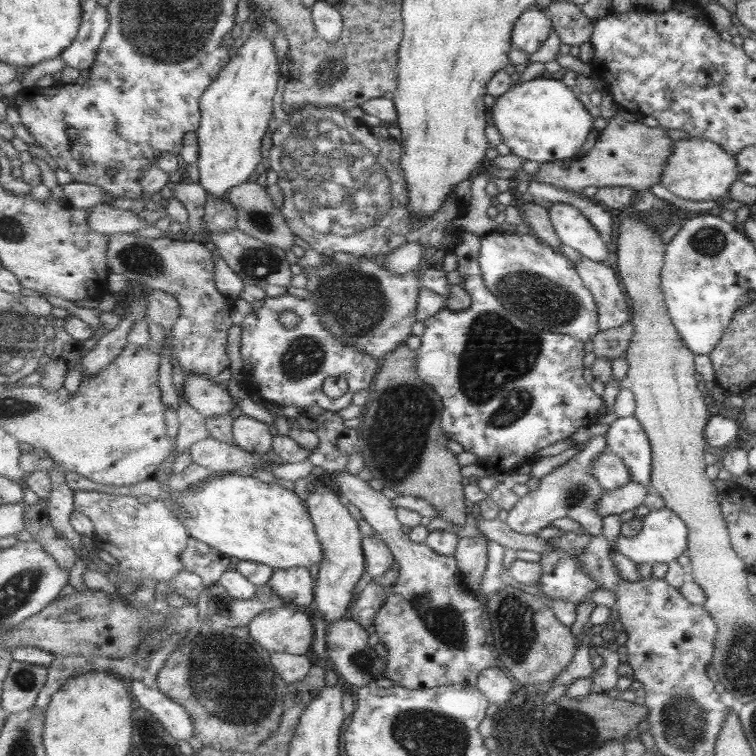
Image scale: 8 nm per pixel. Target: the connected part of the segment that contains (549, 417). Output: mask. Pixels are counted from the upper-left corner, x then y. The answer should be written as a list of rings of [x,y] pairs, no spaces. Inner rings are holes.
[[[466,232],[452,247],[459,262],[461,284],[472,296],[472,305],[465,310],[445,307],[423,321],[425,331],[417,350],[420,354],[417,369],[420,378],[433,386],[444,401],[441,429],[445,435],[461,444],[463,450],[476,454],[478,463],[504,475],[515,472],[521,464],[530,464],[535,452],[571,438],[581,428],[599,424],[605,402],[583,378],[584,342],[575,336],[537,328],[513,316],[496,293],[484,284],[480,267],[481,239],[475,233]]]

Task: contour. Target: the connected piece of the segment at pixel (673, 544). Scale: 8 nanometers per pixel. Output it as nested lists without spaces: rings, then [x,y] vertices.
[[[664,507],[650,510],[641,517],[639,532],[634,537],[623,537],[619,534],[616,538],[614,550],[629,558],[635,564],[655,564],[655,562],[671,562],[679,555],[684,554],[686,549],[687,527],[683,521],[671,509]]]

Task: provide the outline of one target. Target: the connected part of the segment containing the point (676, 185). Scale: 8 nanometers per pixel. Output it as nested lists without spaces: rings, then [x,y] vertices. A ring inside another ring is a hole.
[[[697,137],[679,139],[673,143],[673,150],[663,165],[660,182],[683,200],[717,200],[728,193],[729,185],[737,178],[733,155],[725,153],[714,142]]]

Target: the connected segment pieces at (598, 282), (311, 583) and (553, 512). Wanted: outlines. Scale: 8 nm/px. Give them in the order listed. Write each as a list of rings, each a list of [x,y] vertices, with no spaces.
[[[584,257],[575,262],[577,272],[584,280],[585,286],[593,293],[599,308],[600,330],[621,326],[629,318],[625,296],[619,288],[619,282],[612,274],[612,263],[600,263]]]
[[[304,566],[289,569],[274,569],[270,585],[278,592],[281,599],[294,602],[298,606],[315,604],[317,583],[311,572]]]
[[[605,435],[591,437],[573,458],[542,477],[536,490],[531,490],[525,497],[520,498],[519,503],[508,512],[506,523],[515,532],[534,535],[551,522],[555,522],[557,518],[571,518],[589,535],[601,535],[604,531],[604,519],[599,512],[599,504],[606,491],[592,473],[592,464],[599,455],[608,450]]]

